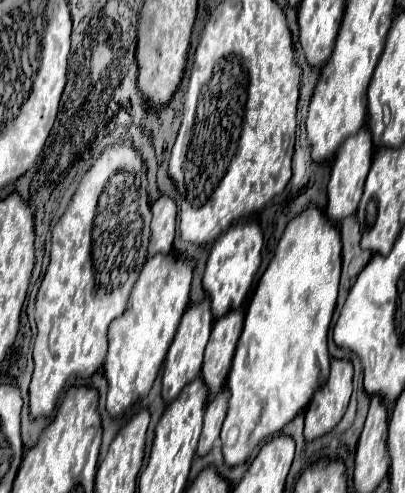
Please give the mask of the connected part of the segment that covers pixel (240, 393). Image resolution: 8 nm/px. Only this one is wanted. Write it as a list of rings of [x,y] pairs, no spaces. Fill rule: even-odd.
[[[307,209],[299,217],[291,219],[285,233],[275,249],[275,255],[259,279],[245,315],[245,327],[237,343],[237,351],[231,363],[227,389],[229,389],[229,409],[227,419],[221,429],[224,460],[229,467],[241,465],[249,459],[253,449],[281,431],[297,413],[305,411],[313,393],[329,377],[329,351],[327,351],[327,331],[337,303],[341,277],[341,233],[337,225],[331,225],[319,209]],[[229,433],[237,435],[229,441]]]

